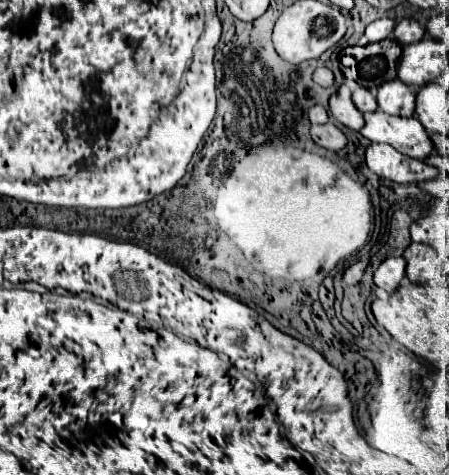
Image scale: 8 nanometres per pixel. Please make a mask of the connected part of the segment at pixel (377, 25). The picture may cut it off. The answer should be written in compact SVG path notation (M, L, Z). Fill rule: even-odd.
M377 19L377 21L373 21L371 25L367 25L365 37L367 37L369 43L383 41L383 39L391 37L393 27L395 27L395 21L393 21L393 19Z

